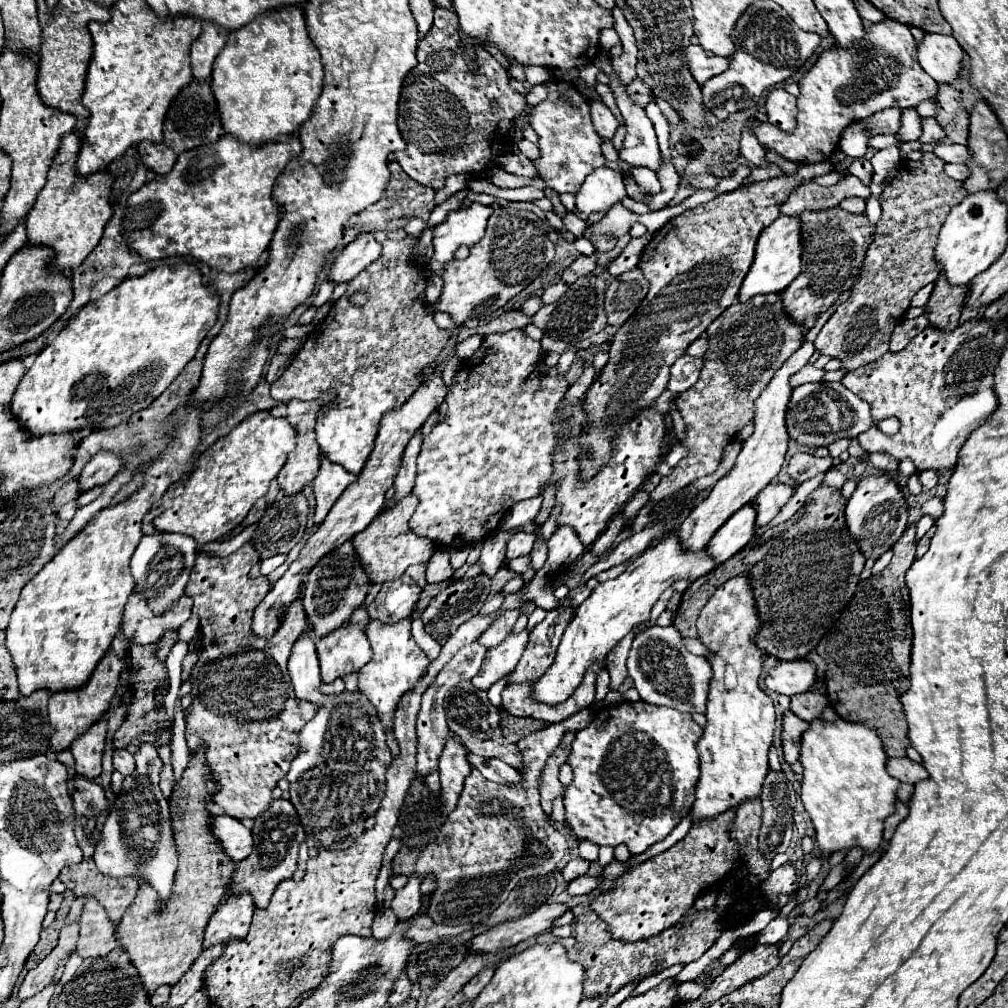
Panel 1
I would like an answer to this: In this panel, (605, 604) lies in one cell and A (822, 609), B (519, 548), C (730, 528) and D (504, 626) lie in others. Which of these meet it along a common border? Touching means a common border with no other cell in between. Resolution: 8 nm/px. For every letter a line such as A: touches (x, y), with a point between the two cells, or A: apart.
A: touches (704, 575)
B: apart
C: touches (710, 557)
D: apart

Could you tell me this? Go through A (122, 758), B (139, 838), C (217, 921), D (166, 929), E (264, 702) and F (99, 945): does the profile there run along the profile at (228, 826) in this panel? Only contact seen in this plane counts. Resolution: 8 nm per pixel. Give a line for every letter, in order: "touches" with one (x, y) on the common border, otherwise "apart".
A: apart
B: apart
C: apart
D: touches (219, 841)
E: touches (233, 817)
F: apart

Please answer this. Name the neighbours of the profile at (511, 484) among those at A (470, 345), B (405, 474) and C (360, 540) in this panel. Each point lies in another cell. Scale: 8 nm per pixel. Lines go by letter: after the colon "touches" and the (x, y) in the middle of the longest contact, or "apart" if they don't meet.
A: touches (475, 351)
B: touches (415, 466)
C: touches (411, 527)

